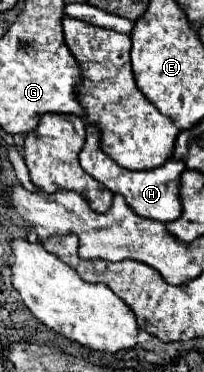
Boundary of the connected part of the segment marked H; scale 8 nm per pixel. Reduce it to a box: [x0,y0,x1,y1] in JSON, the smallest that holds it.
[80,124,184,222]

